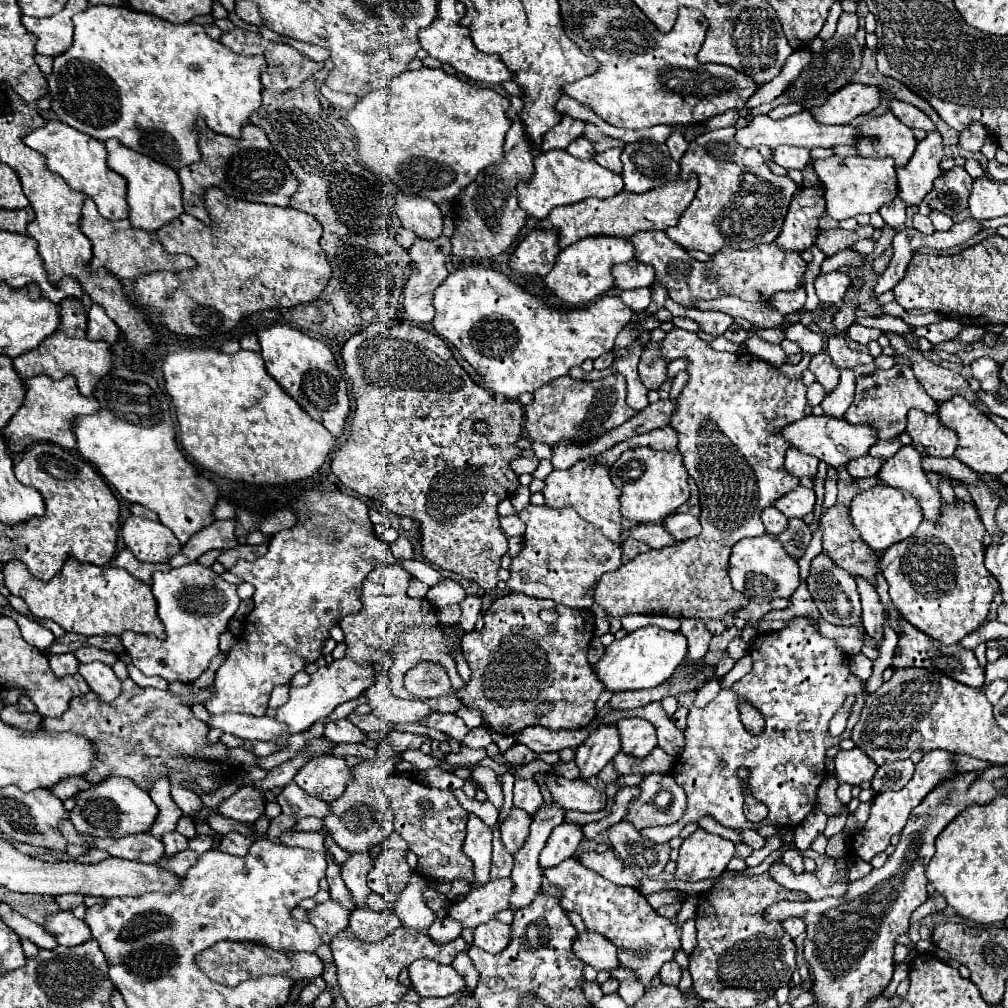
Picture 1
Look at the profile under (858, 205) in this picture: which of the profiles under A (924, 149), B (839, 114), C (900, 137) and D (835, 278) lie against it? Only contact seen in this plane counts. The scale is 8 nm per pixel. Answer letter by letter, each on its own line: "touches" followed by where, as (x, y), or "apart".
A: touches (897, 181)
B: apart
C: touches (880, 157)
D: apart

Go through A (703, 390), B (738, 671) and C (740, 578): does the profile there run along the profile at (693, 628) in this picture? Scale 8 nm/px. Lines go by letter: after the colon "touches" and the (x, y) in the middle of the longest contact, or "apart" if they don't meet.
A: touches (693, 618)
B: apart
C: apart

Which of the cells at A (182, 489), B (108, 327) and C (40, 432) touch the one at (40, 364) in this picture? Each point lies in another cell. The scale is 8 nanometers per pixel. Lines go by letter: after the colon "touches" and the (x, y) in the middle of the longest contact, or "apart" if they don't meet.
A: touches (101, 378)
B: touches (86, 331)
C: touches (62, 379)

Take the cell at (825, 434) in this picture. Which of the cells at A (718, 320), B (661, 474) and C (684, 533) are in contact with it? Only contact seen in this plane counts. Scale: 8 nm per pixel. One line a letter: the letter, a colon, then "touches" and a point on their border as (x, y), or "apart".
A: apart
B: apart
C: apart

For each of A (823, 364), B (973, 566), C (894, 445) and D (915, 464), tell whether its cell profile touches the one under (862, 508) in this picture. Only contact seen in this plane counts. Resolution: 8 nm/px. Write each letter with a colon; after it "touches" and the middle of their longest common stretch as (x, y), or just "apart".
A: apart
B: touches (905, 538)
C: apart
D: touches (909, 493)

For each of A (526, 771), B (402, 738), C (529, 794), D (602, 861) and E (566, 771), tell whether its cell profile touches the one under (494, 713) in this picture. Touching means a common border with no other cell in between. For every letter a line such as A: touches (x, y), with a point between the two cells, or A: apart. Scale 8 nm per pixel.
A: apart
B: apart
C: apart
D: apart
E: apart

